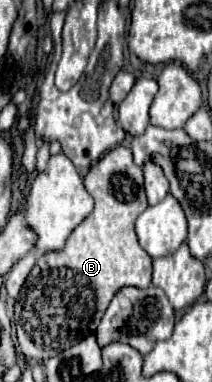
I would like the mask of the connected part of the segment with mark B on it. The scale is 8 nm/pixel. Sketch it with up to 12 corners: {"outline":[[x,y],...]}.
{"outline":[[116,146],[84,178],[94,212],[16,298],[24,356],[94,334],[124,286],[148,288],[142,168]]}

